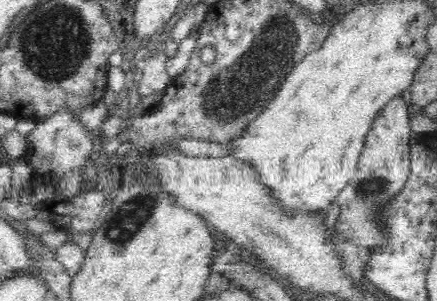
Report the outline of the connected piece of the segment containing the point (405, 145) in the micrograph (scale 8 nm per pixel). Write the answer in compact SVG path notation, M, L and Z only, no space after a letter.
M397 97L381 110L367 136L354 178L335 196L341 212L335 232L341 239L358 246L362 256L387 244L389 225L386 211L394 204L396 197L406 190L413 173L410 109L401 97Z

